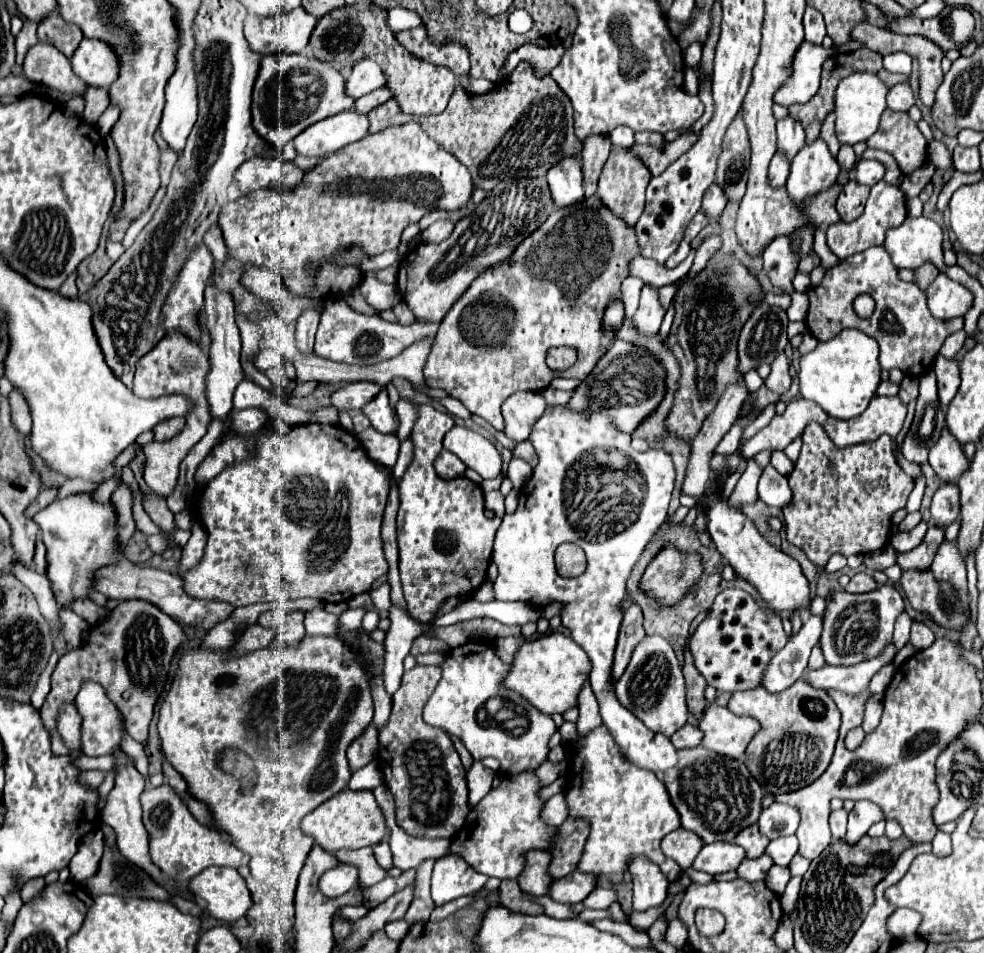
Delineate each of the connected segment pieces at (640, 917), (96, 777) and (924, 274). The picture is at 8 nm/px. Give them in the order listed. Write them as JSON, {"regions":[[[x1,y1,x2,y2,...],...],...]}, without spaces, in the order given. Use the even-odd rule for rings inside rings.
{"regions":[[[668,895,662,908,654,908,654,910,648,910,648,912,632,912,632,916,630,916,632,928,634,928,636,932,646,932,646,930,656,922,656,918,666,910,666,906,671,904,672,900,673,896]],[[87,770,80,772,80,782,84,782,90,788,98,788,98,784,103,781,104,774,99,770]],[[924,262,924,264,922,264,922,268,914,270,916,286,918,286,920,290,926,290,926,288,930,286,930,282,936,278,936,274,938,274,938,272,940,272,940,270,938,270,932,262]]]}

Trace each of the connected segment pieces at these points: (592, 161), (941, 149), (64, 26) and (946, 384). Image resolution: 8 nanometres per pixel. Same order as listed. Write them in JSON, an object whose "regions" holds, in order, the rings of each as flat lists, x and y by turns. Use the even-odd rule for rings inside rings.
{"regions":[[[588,136,584,140,584,150,582,150,582,172,584,172,584,190,586,196,596,194,596,184,598,176,602,172,602,166,610,154,610,138,608,136]],[[932,138,932,142,928,144,928,160,936,168,944,168,944,170,950,170,950,172,956,170,954,168,954,162,952,162,952,156,950,156,950,152,946,148,946,144,940,142,940,140,936,140,936,138]],[[56,6,56,10,50,12,50,16,46,16,38,24,38,40,44,42,44,44,56,46,66,56,72,56,74,54,74,50,80,46,82,38,84,38,82,36,82,30,76,24,66,22,62,18,60,6]],[[942,356,934,358,934,372,938,378,938,398,940,398,940,408,946,410,948,404,952,402,958,386,960,386,960,374,958,374,958,362,956,360,946,360]]]}

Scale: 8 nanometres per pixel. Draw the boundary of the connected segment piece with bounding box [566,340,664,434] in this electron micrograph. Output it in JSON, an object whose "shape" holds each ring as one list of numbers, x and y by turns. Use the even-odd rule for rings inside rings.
{"shape":[[612,340,608,352,594,366,594,402,592,402,592,376,584,378,578,388,574,388,566,408,576,412,600,412,610,418,614,428,620,432,632,432,644,416,648,416,664,396,664,370,662,366,642,348,626,344,622,340]]}

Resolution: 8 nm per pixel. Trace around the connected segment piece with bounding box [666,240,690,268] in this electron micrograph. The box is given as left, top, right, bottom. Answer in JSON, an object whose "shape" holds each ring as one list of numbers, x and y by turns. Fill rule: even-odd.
{"shape":[[682,240,682,244,674,252,674,256,670,256,670,260,666,260,666,268,676,268,688,256,688,252,690,252,690,244,686,240]]}

